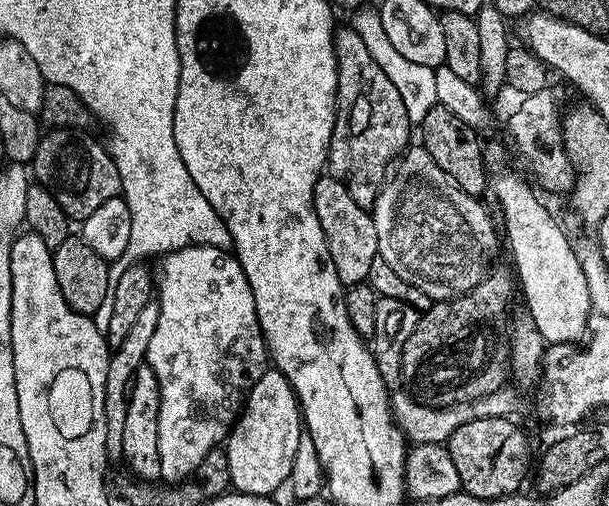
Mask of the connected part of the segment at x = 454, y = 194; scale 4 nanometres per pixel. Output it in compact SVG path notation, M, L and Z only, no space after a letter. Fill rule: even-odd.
M423 146L406 148L396 163L392 165L392 172L393 177L390 180L388 177L380 185L377 200L371 209L375 222L375 234L377 235L377 254L383 258L383 262L387 262L387 266L391 266L391 270L395 270L395 274L399 274L399 278L403 278L406 282L411 282L411 286L423 290L423 294L427 294L430 301L433 302L462 296L470 292L475 286L479 286L479 282L484 278L485 273L490 271L491 265L494 263L494 261L492 262L493 251L497 248L497 232L493 229L493 220L489 217L488 210L481 205L482 201L476 196L467 194L450 176L443 174L443 170L439 170L439 162L435 162L435 158L431 158L431 154L427 154L427 150Z

